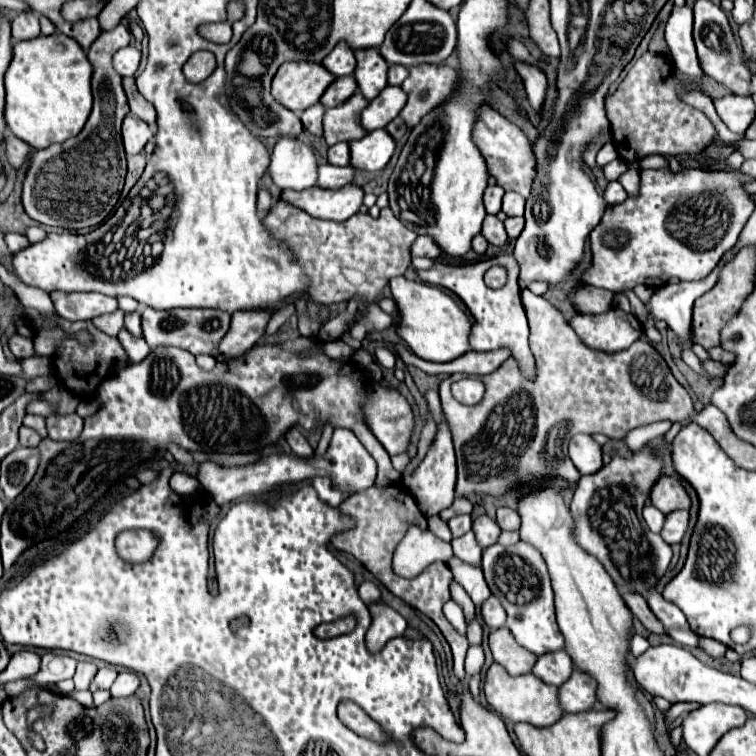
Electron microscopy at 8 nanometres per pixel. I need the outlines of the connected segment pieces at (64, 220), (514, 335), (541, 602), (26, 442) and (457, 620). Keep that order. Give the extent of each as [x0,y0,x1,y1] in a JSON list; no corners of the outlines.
[[21,25,131,231],[415,255,535,377],[483,541,565,655],[19,427,41,447],[443,599,465,635]]

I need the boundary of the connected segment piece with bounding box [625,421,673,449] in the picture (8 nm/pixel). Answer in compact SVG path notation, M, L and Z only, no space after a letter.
M661 421L661 423L655 423L655 425L647 425L647 427L641 427L641 429L633 429L633 433L629 437L625 437L625 443L629 445L629 449L639 449L641 443L647 443L659 435L665 435L669 429L671 429L671 421Z

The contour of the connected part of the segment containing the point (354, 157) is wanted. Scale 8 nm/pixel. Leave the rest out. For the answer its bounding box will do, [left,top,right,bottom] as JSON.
[351,129,395,171]

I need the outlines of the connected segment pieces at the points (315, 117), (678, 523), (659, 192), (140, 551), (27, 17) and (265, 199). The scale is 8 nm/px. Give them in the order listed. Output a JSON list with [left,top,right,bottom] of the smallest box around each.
[[301,103,325,137],[661,511,689,545],[583,167,755,293],[116,529,157,563],[11,11,41,41],[257,187,273,215]]

